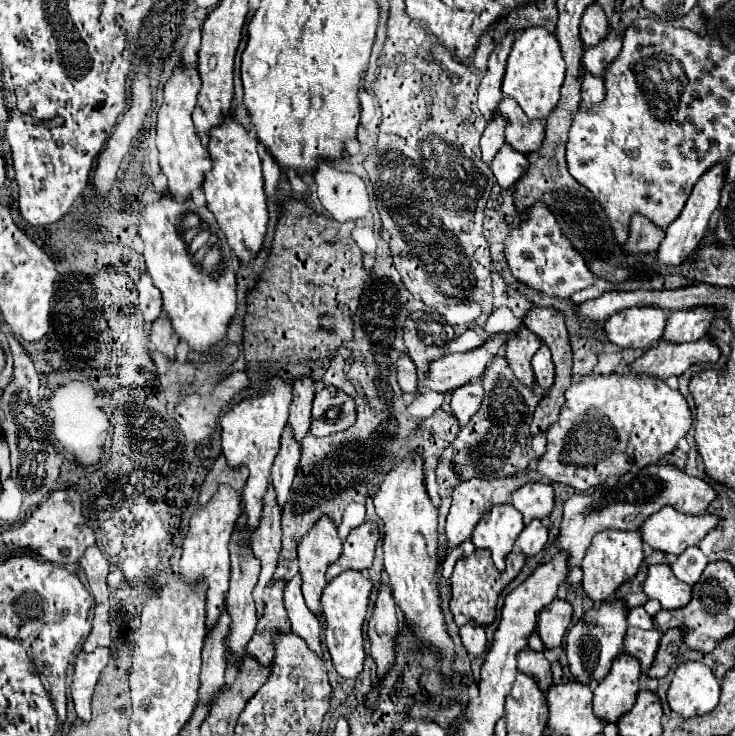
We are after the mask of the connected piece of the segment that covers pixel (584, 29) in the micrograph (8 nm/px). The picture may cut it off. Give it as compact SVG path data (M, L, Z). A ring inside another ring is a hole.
M590 5L580 23L580 39L584 47L594 47L608 35L608 19L600 5Z

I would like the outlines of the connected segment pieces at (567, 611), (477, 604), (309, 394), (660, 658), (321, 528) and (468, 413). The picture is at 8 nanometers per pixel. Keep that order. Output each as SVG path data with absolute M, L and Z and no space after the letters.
M556 599L542 609L538 619L538 635L546 649L556 649L562 645L570 621L572 621L572 607L568 601Z
M476 549L470 557L462 557L456 567L454 573L450 577L452 581L452 601L450 601L450 611L454 615L454 621L458 627L466 625L466 623L478 623L482 627L492 625L496 621L496 601L498 595L502 593L502 589L522 571L526 563L526 557L520 551L510 551L506 557L506 571L496 571L492 557L488 555L488 551L484 549Z
M298 379L292 389L292 405L288 425L292 427L294 439L302 443L302 439L310 433L312 425L312 399L314 399L314 381Z
M662 645L662 647L658 649L658 653L656 653L656 659L654 659L648 675L650 675L650 677L656 677L656 679L666 677L668 671L670 671L670 667L672 667L674 663L676 663L676 653Z
M322 517L308 535L300 541L298 547L298 563L302 575L302 593L308 609L314 611L316 617L322 617L320 595L326 581L326 571L342 553L342 541L338 539L338 531L330 519Z
M466 383L464 387L458 387L454 391L454 395L452 395L452 413L460 421L460 425L468 423L468 419L478 411L482 399L484 399L482 383Z

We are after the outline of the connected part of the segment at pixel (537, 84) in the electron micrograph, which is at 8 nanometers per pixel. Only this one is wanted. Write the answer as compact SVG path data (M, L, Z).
M530 27L514 41L508 55L506 75L502 81L502 93L516 99L528 119L546 119L560 99L560 87L564 81L564 59L560 53L558 39L544 27Z

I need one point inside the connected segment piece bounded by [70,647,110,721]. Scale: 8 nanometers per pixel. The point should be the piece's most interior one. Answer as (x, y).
(89, 666)

